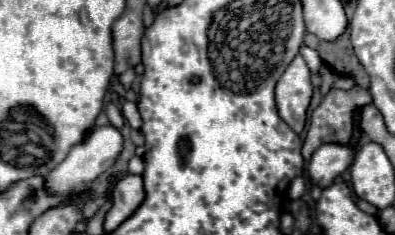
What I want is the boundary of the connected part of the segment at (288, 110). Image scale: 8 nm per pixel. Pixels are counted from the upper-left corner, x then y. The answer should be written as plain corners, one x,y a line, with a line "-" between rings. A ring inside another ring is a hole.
295,56
295,60
287,66
281,80
275,88
275,100
279,108
279,116
291,126
293,132
301,134
307,122
307,108
311,104
313,84
311,70
305,64
303,56

